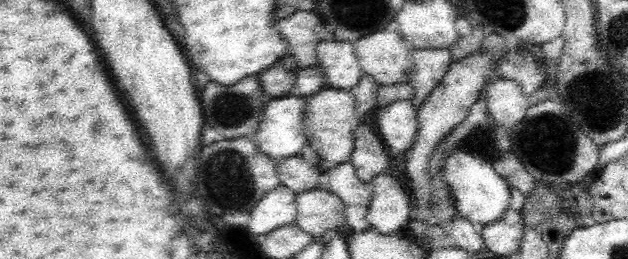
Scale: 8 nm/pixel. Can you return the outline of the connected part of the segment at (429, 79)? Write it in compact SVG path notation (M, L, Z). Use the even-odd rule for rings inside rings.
M415 49L413 51L413 69L411 87L415 89L413 105L415 109L423 107L427 97L441 85L445 73L451 69L453 57L449 49Z

